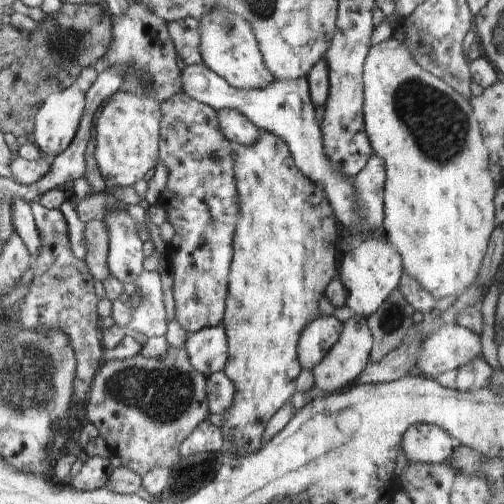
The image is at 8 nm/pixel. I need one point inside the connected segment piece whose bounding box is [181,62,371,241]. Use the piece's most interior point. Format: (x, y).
(284, 108)

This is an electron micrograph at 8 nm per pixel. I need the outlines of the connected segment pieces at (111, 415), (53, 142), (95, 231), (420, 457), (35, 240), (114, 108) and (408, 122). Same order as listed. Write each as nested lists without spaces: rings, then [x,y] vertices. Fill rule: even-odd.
[[[169,346],[162,359],[146,358],[138,353],[127,359],[103,361],[91,384],[81,417],[98,428],[112,454],[120,457],[122,466],[144,478],[154,467],[170,469],[181,459],[182,441],[210,414],[206,383],[207,378],[192,366],[185,347]]]
[[[77,84],[47,96],[36,113],[30,140],[44,154],[60,154],[75,137],[84,109],[85,93]]]
[[[96,220],[85,224],[84,238],[88,244],[85,263],[90,274],[98,280],[103,280],[110,274],[107,254],[109,249],[109,234],[104,221]]]
[[[426,423],[409,426],[400,444],[408,461],[430,464],[449,461],[456,445],[438,425]]]
[[[22,198],[15,199],[12,216],[15,231],[24,241],[32,259],[36,258],[41,240],[29,203],[22,200]]]
[[[118,90],[103,106],[96,122],[95,159],[106,187],[133,187],[159,161],[160,102]]]
[[[390,37],[385,41],[376,44],[375,46],[371,46],[370,50],[368,51],[367,57],[365,58],[363,64],[363,95],[364,95],[364,104],[363,104],[363,121],[364,121],[364,128],[366,134],[368,135],[368,140],[370,141],[370,146],[372,147],[373,154],[378,155],[380,159],[383,160],[385,166],[385,173],[386,173],[386,180],[384,183],[383,188],[383,199],[384,199],[384,216],[383,216],[383,228],[381,230],[381,236],[384,237],[397,251],[398,254],[402,257],[403,262],[403,272],[408,273],[413,279],[416,279],[416,282],[423,286],[438,302],[442,300],[442,298],[448,298],[448,296],[460,296],[461,292],[468,288],[472,283],[475,282],[477,274],[479,273],[480,265],[482,264],[484,255],[486,254],[488,248],[488,241],[494,227],[496,226],[495,223],[495,204],[493,203],[493,198],[496,194],[496,183],[494,182],[493,178],[491,177],[489,171],[489,150],[484,146],[482,133],[480,130],[479,122],[476,120],[473,108],[471,107],[471,102],[462,98],[460,94],[458,94],[447,82],[444,82],[441,78],[434,76],[432,73],[429,73],[427,70],[424,70],[415,60],[414,57],[411,55],[411,52],[408,50],[408,47],[402,42]]]

